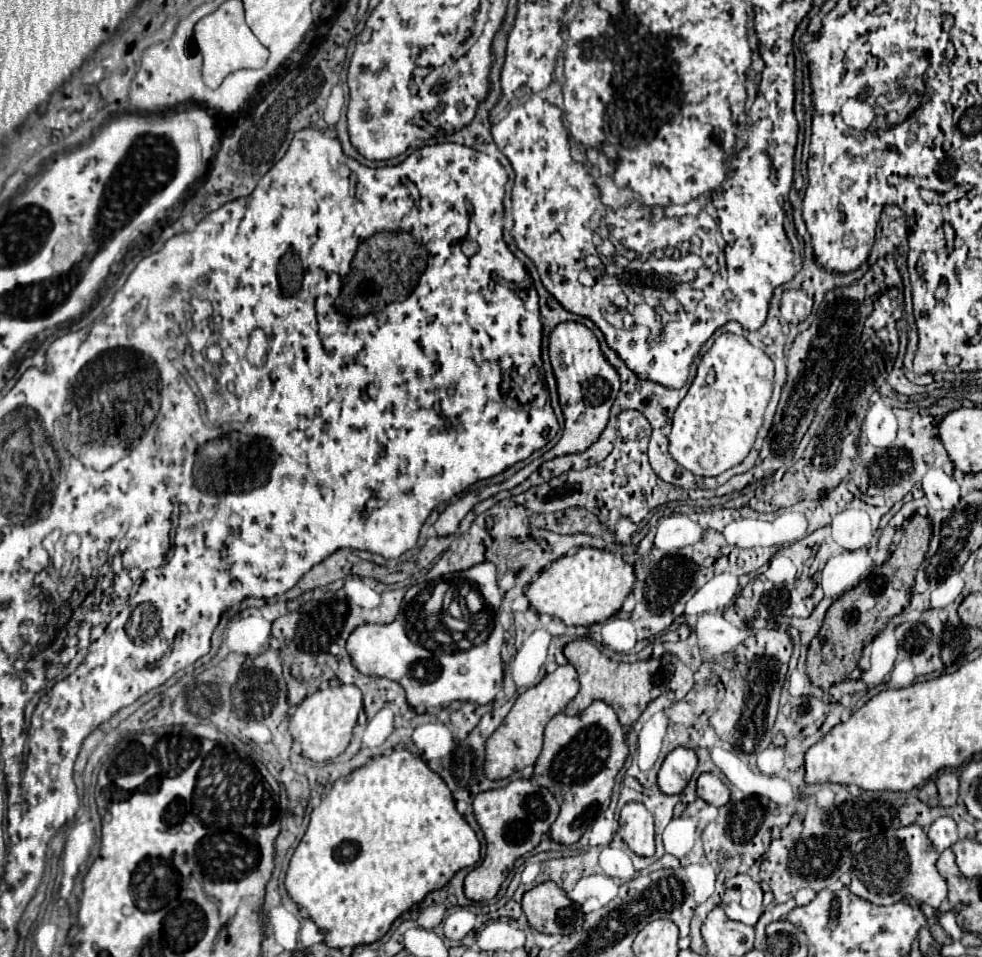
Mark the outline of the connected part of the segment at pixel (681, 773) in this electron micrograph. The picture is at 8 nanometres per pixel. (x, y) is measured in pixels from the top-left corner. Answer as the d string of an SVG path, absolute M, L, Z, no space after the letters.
M677 747L665 757L659 769L659 775L657 775L657 785L667 795L679 795L685 789L685 785L689 783L695 769L697 769L695 751Z

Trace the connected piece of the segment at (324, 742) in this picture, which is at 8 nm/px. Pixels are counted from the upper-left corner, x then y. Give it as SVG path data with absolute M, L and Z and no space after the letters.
M339 685L339 687L327 687L319 689L311 697L305 697L303 703L297 705L297 711L291 715L289 731L295 741L301 743L303 755L309 757L315 763L325 763L341 755L349 741L351 731L357 723L357 715L363 709L363 697L357 685Z

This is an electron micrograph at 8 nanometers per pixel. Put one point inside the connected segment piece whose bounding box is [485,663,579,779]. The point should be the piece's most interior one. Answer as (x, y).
(516, 743)

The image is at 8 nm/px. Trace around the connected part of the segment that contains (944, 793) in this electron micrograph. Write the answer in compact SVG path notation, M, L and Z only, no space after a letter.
M943 773L937 777L937 789L941 795L941 805L949 807L957 803L957 791L959 791L959 777L955 773Z

